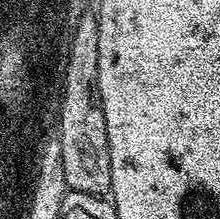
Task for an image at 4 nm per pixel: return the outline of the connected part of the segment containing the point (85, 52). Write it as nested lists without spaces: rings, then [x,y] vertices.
[[[86,19],[75,36],[75,45],[68,60],[71,62],[67,77],[66,108],[61,112],[57,137],[61,142],[61,157],[65,166],[65,182],[73,192],[106,197],[111,191],[111,159],[109,158],[109,134],[105,126],[105,114],[99,112],[95,95],[97,78],[97,38],[99,24]]]

